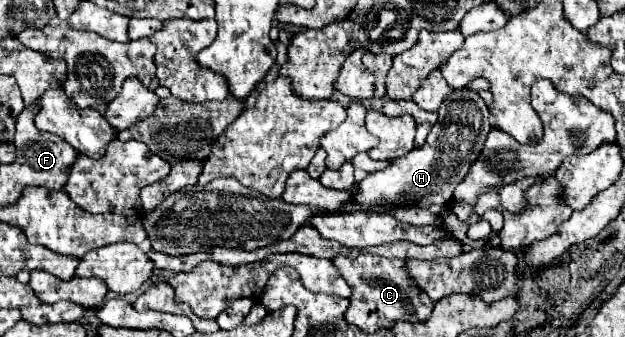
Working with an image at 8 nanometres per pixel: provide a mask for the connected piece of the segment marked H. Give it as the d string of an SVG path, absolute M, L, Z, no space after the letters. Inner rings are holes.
M470 88L452 90L438 108L438 122L432 126L426 144L392 160L388 168L360 180L352 194L352 202L364 206L364 212L376 212L374 208L382 206L390 214L394 208L406 206L446 206L452 200L454 188L464 180L472 162L476 162L484 150L490 130L490 112L484 100Z

